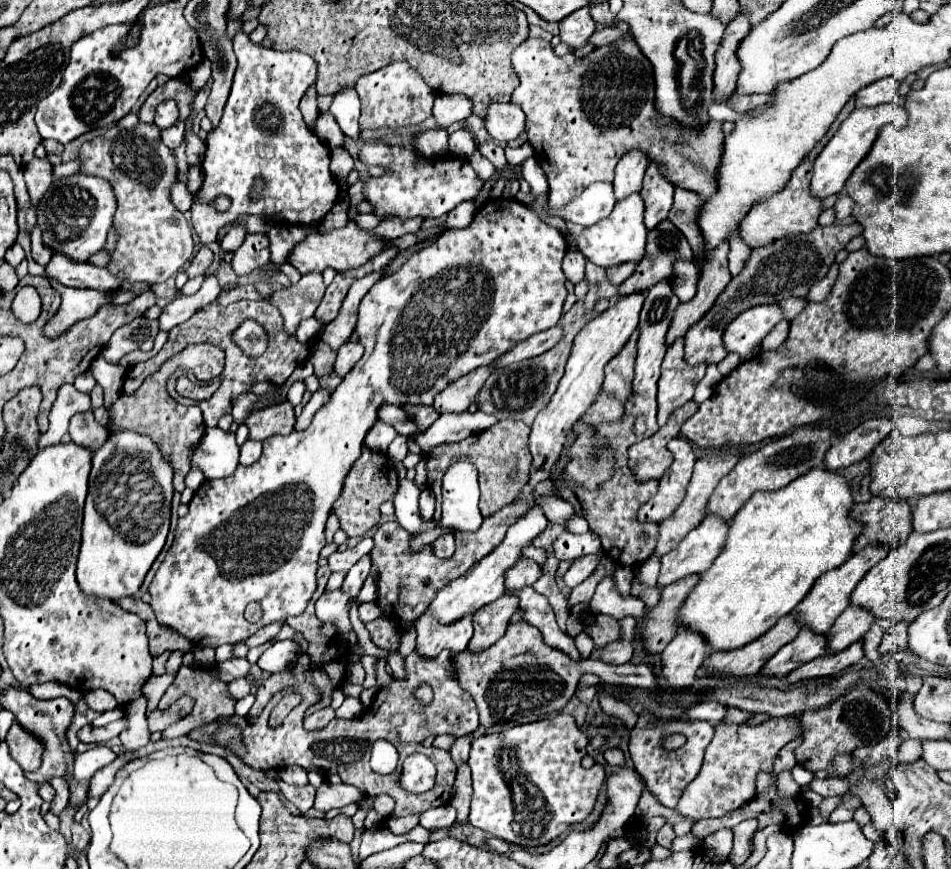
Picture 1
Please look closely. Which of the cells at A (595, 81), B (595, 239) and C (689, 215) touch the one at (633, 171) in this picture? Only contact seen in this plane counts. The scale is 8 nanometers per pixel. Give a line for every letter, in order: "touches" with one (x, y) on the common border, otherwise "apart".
A: touches (624, 155)
B: touches (628, 196)
C: apart

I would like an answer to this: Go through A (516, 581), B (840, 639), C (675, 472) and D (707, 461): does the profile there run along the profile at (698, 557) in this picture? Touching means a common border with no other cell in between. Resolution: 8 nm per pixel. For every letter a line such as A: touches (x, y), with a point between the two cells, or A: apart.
A: apart
B: apart
C: apart
D: touches (683, 538)

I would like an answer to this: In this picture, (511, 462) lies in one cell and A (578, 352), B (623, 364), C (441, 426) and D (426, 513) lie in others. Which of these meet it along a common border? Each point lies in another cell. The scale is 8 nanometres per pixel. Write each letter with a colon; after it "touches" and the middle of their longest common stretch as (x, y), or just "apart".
A: touches (529, 466)
B: apart
C: touches (453, 442)
D: touches (435, 501)

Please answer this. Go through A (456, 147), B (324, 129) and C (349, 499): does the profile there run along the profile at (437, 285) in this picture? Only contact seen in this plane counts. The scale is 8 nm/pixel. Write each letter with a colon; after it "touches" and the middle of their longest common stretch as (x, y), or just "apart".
A: apart
B: apart
C: touches (344, 479)

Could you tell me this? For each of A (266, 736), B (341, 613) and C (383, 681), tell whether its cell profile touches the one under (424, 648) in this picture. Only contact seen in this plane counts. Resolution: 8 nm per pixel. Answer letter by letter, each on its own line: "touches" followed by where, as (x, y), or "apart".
A: touches (434, 657)
B: apart
C: apart

